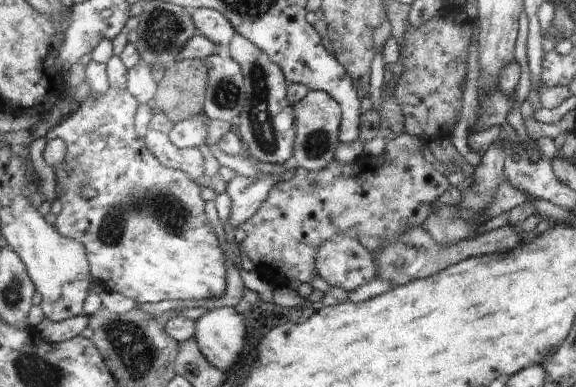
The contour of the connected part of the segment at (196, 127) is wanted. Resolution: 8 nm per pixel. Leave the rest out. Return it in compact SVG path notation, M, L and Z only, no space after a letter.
M204 113L176 124L170 133L172 142L181 149L205 148L210 138L208 119Z

